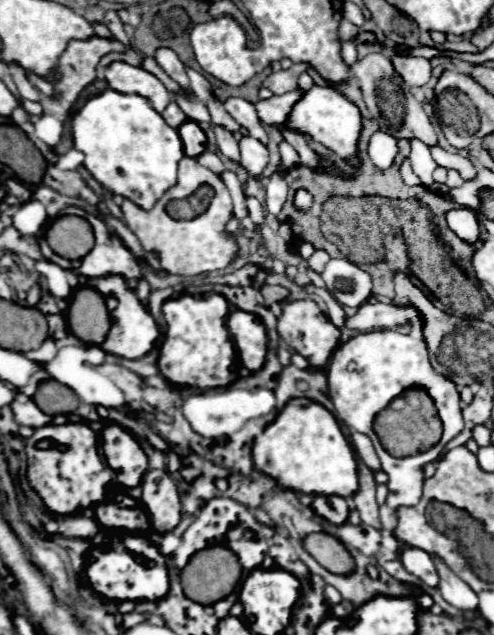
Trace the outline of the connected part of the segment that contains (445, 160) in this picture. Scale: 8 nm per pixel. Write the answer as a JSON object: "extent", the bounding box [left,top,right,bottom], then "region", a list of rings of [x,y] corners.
{"extent":[430,147,478,181],"region":[[[430,147],[430,149],[432,149],[432,157],[434,157],[434,161],[436,161],[440,167],[458,171],[460,177],[462,177],[464,181],[474,179],[474,175],[478,173],[478,169],[472,165],[470,159],[466,159],[466,157],[458,155],[458,153],[448,153],[448,151],[444,151],[442,147]]]}

